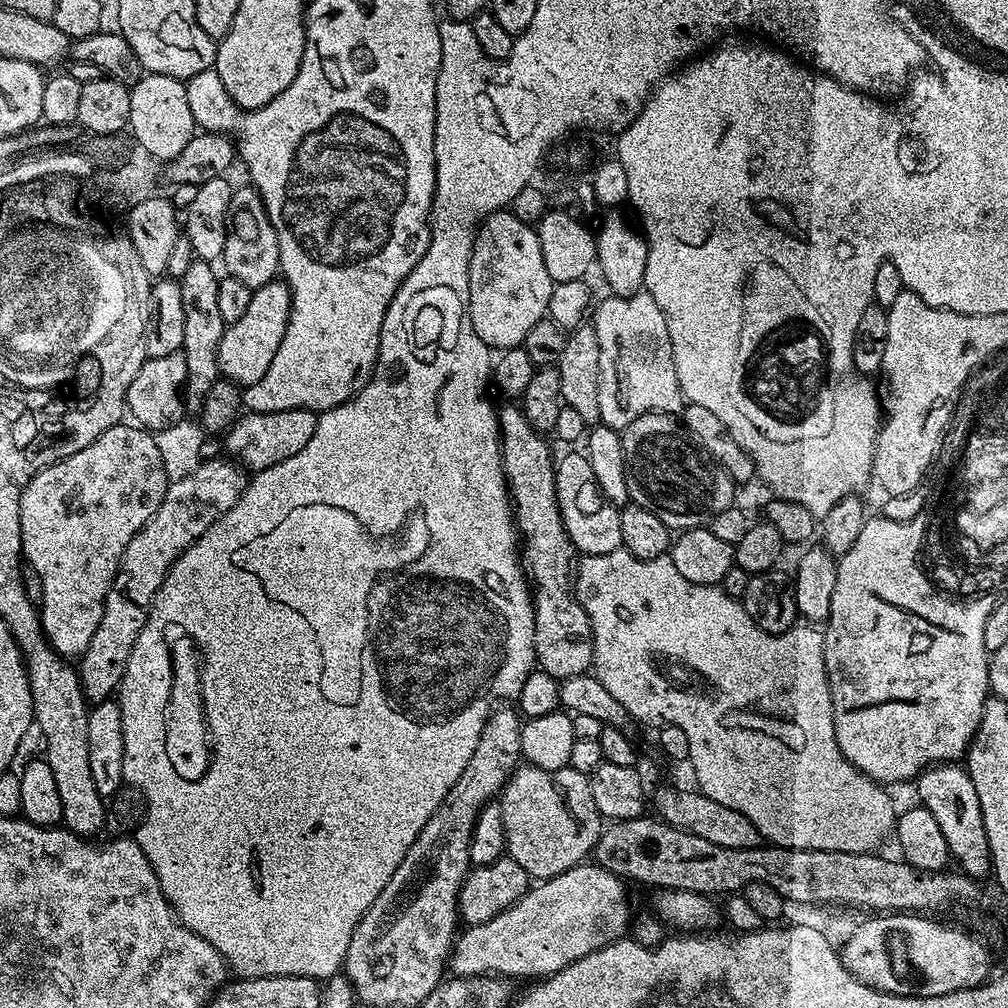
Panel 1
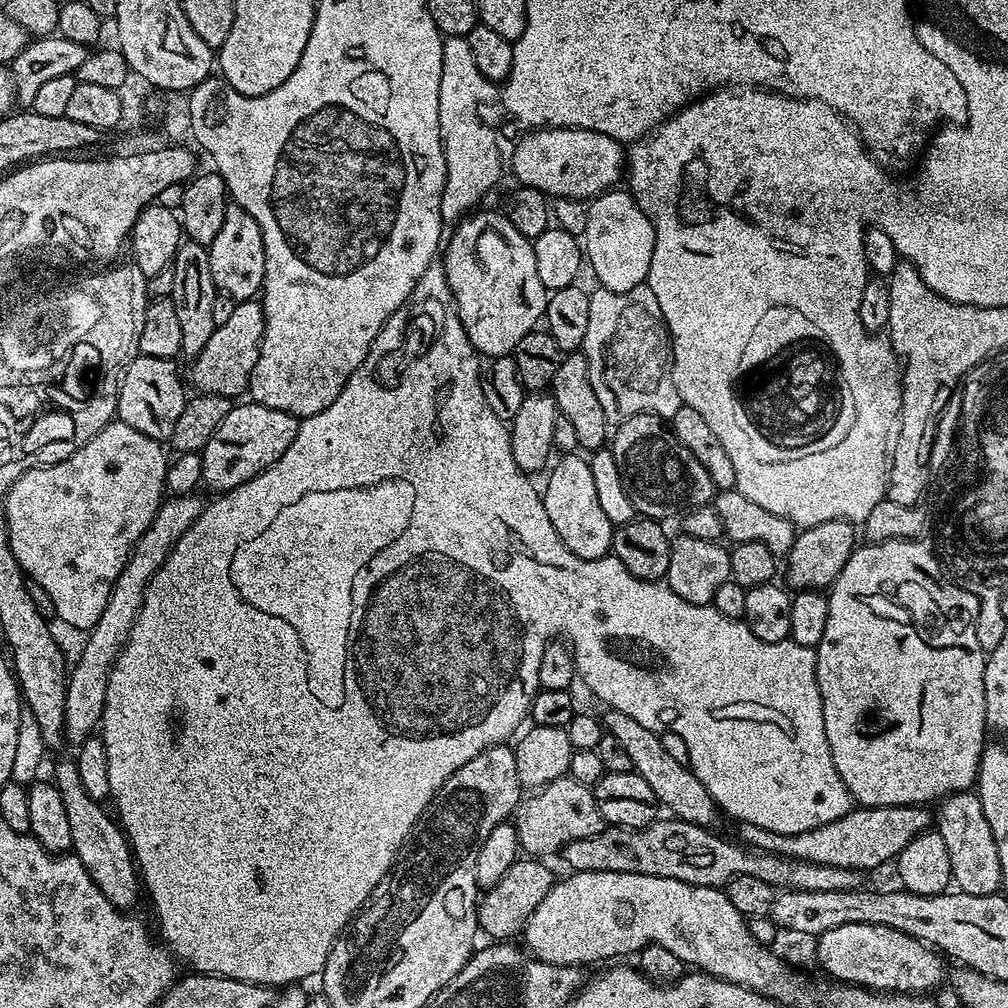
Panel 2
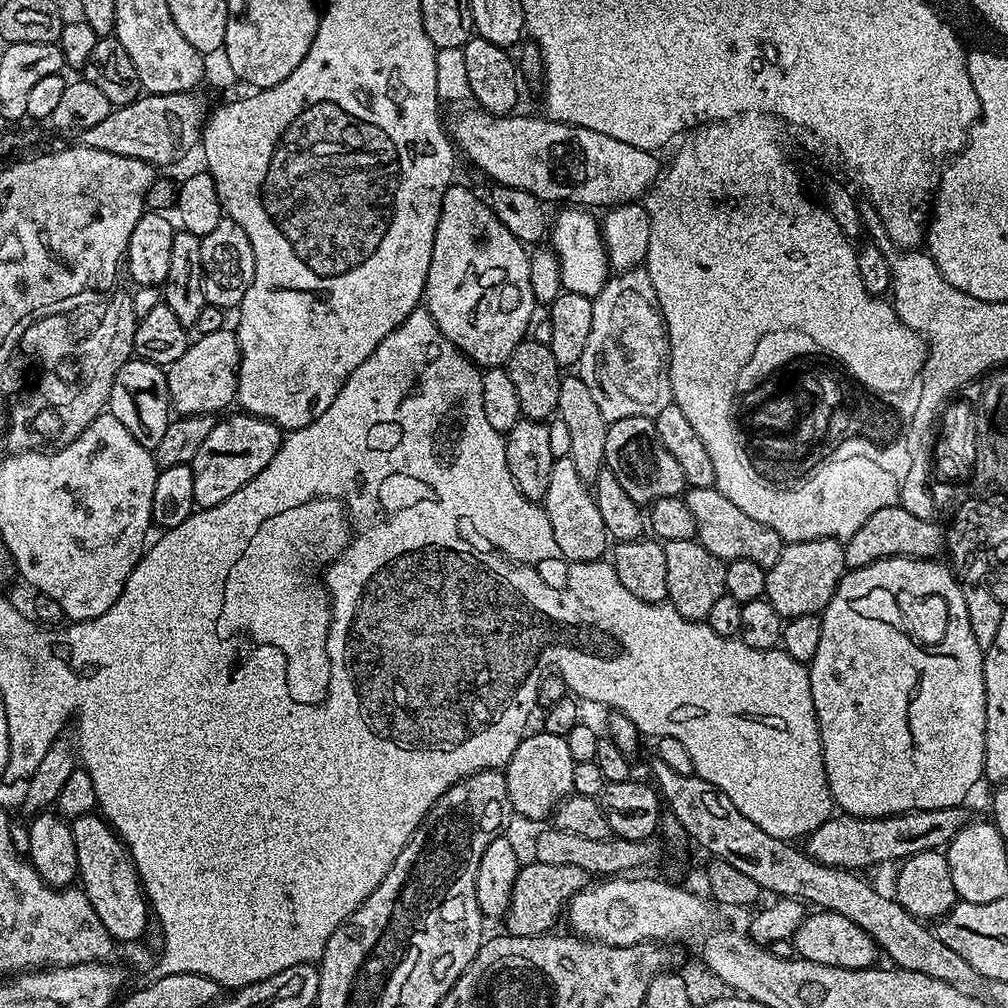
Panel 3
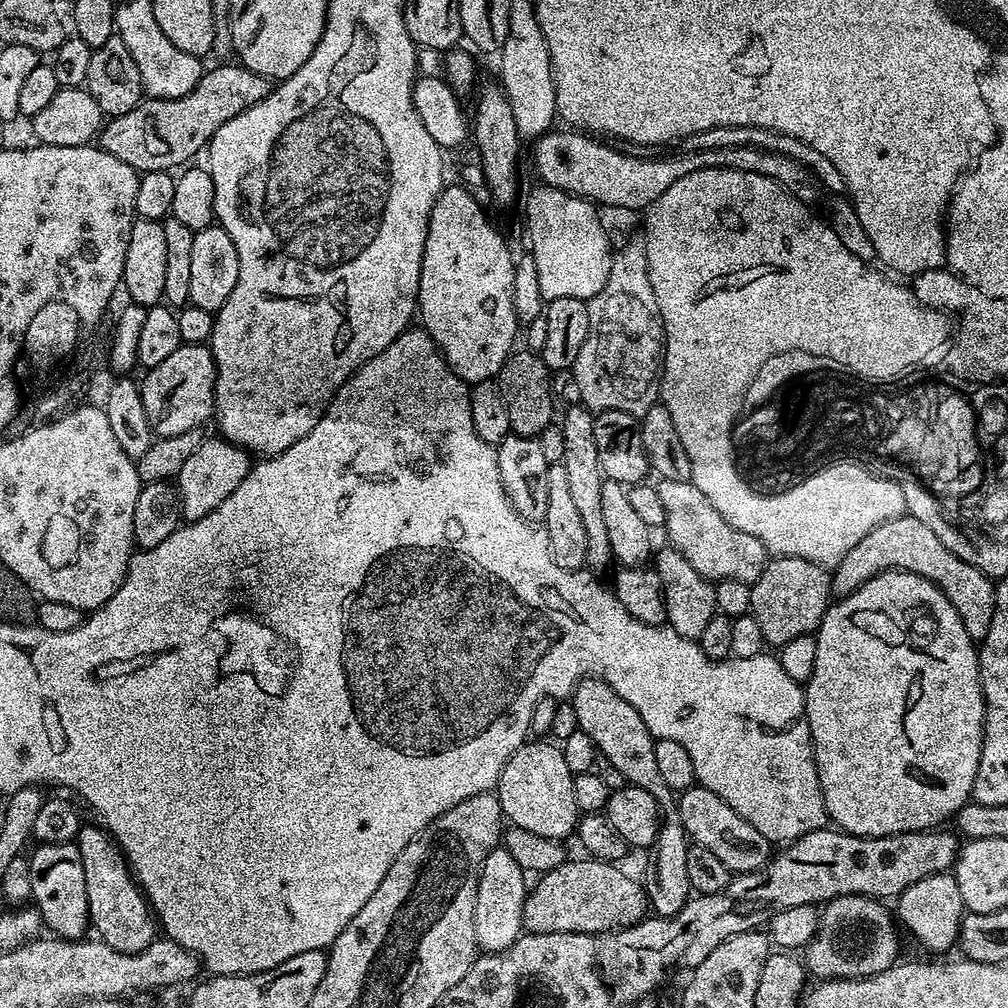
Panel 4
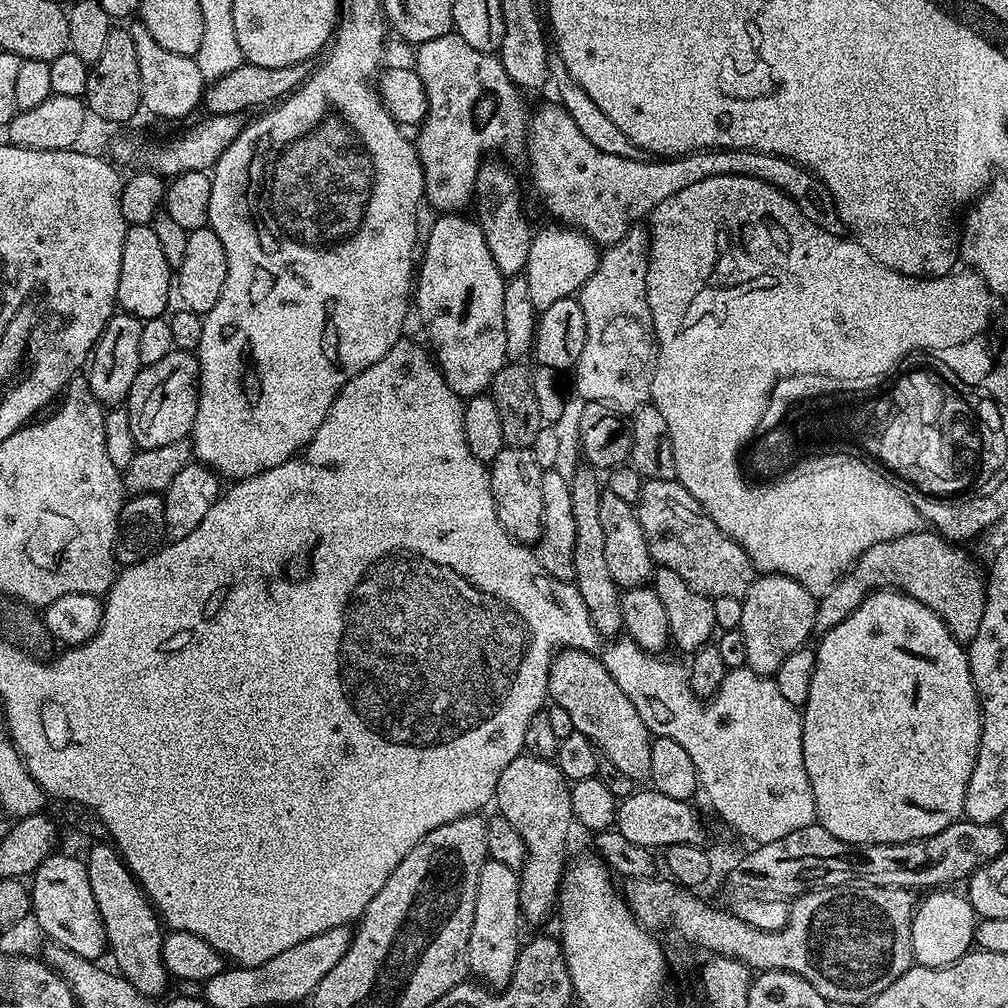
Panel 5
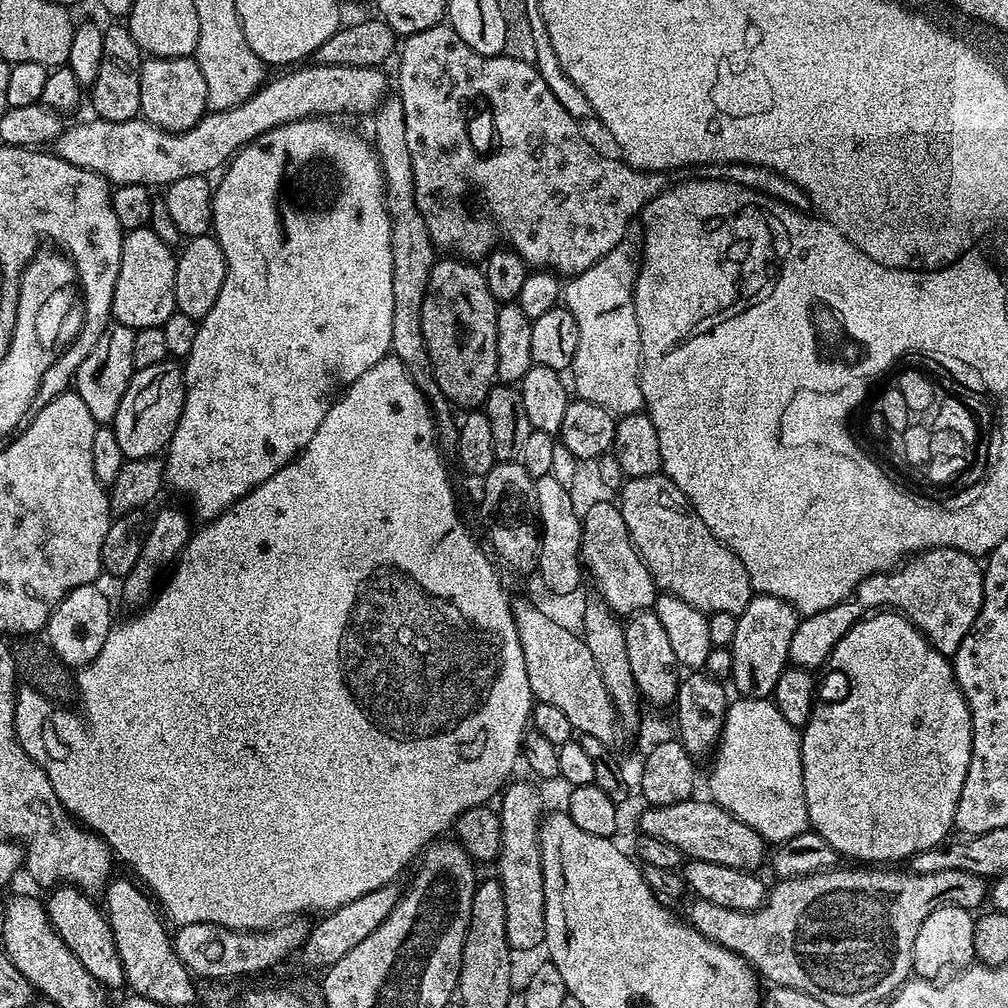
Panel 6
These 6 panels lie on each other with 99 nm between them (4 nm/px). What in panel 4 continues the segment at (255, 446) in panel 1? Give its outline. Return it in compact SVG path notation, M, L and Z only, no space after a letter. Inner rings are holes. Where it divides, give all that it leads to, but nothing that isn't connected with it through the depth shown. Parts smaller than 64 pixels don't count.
M205 438L198 446L198 450L194 450L190 458L186 458L182 470L174 478L180 516L185 521L191 522L198 518L206 518L206 514L210 514L214 506L220 505L223 500L230 498L230 494L234 494L238 482L242 482L242 478L246 478L248 473L249 453L242 448L237 448L226 439L215 439Z

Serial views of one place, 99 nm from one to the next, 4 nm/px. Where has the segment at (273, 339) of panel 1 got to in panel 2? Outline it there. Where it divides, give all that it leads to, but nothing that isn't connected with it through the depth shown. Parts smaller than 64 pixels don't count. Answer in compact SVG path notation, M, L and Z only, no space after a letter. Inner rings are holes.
M259 299L241 300L230 319L216 325L210 342L191 361L192 384L197 393L209 392L229 398L247 393L254 366L258 362L260 344L264 341L264 309Z

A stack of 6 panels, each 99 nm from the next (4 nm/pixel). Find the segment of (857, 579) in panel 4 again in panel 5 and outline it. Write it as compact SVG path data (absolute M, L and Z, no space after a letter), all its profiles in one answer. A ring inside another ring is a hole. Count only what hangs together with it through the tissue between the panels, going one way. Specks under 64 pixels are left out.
M921 530L888 539L864 551L852 568L834 587L819 597L816 607L816 629L825 632L844 622L876 591L899 591L934 610L951 630L957 641L972 642L978 634L979 622L985 613L986 576L964 550L932 530Z

